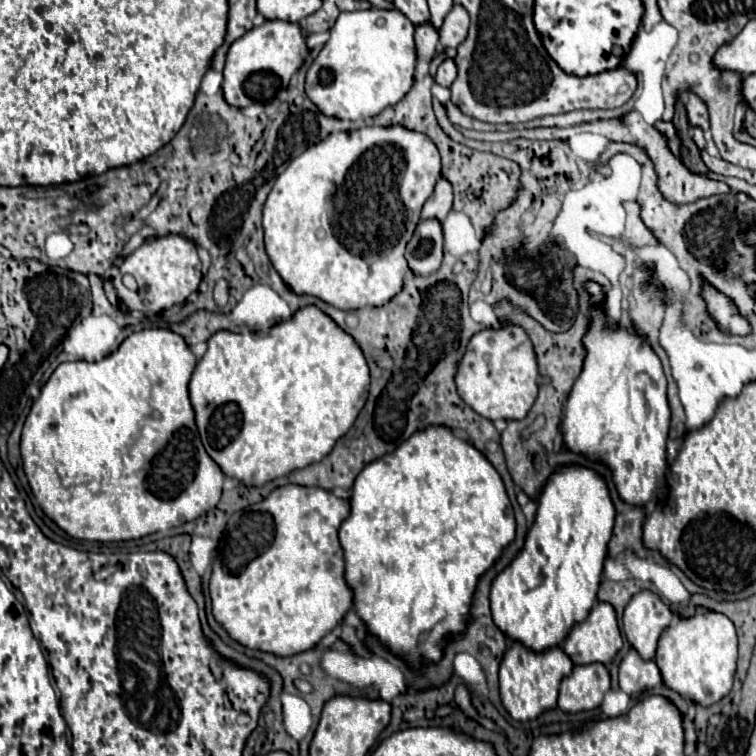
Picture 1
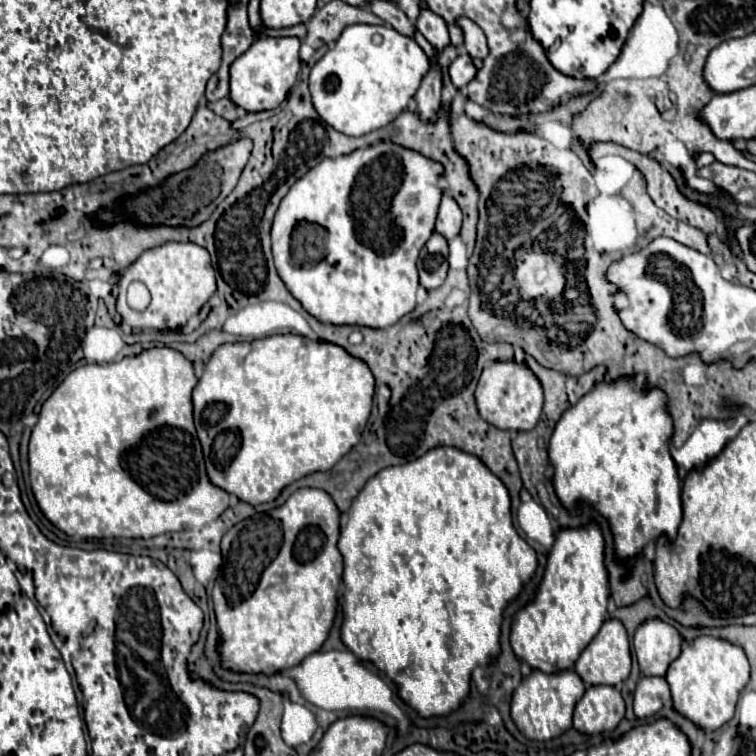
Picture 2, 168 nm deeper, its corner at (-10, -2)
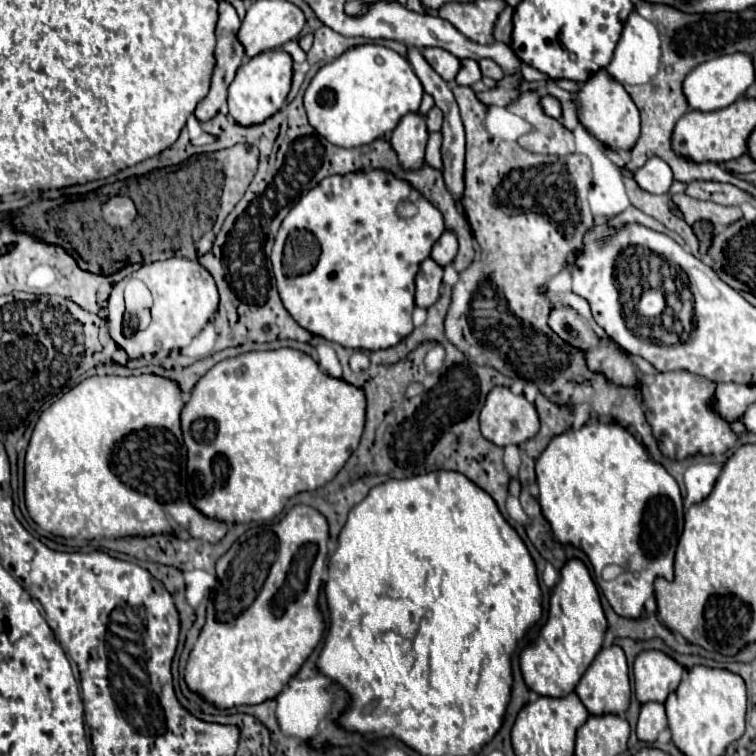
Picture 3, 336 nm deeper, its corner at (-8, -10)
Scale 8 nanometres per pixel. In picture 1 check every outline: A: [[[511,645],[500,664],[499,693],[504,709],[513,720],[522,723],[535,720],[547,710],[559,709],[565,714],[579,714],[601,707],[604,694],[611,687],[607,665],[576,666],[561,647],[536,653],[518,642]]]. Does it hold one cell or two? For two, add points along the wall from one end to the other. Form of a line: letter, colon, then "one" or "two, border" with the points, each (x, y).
A: two, border (575, 665), (561, 682), (556, 701), (557, 708)

